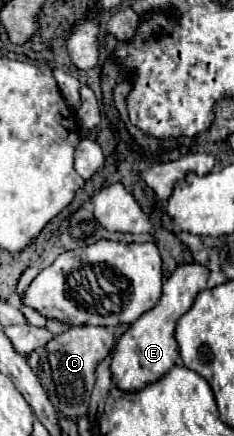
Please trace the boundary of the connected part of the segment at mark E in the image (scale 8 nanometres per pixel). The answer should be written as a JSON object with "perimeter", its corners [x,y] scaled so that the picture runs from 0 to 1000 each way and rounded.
{"perimeter":[[[774,603],[697,649],[697,677],[679,695],[611,718],[500,782],[474,814],[474,869],[483,883],[526,901],[577,901],[645,878],[671,878],[697,860],[714,860],[765,833],[765,796],[748,782],[748,745],[756,732],[799,718],[833,690],[833,677],[885,663],[893,617],[859,603]]]}

